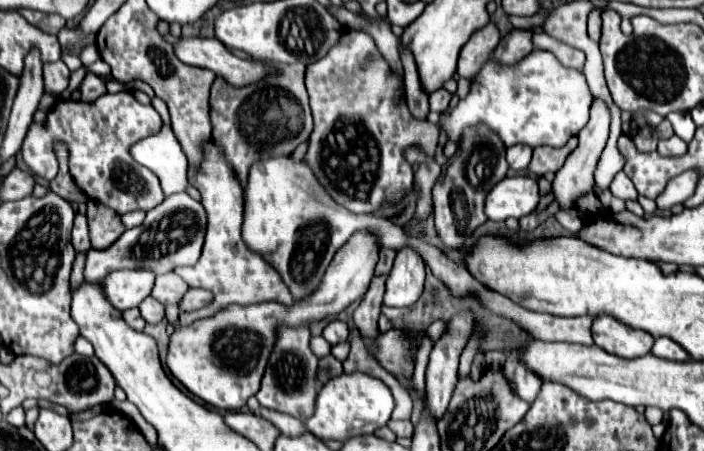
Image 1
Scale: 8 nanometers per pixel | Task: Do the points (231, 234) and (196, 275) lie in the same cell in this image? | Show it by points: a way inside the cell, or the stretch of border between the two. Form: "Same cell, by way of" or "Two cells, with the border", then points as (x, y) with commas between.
Same cell, by way of (229, 246)

